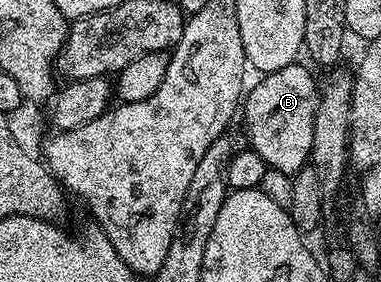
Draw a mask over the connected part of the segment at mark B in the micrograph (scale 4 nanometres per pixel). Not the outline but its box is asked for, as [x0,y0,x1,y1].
[242,62,318,176]

